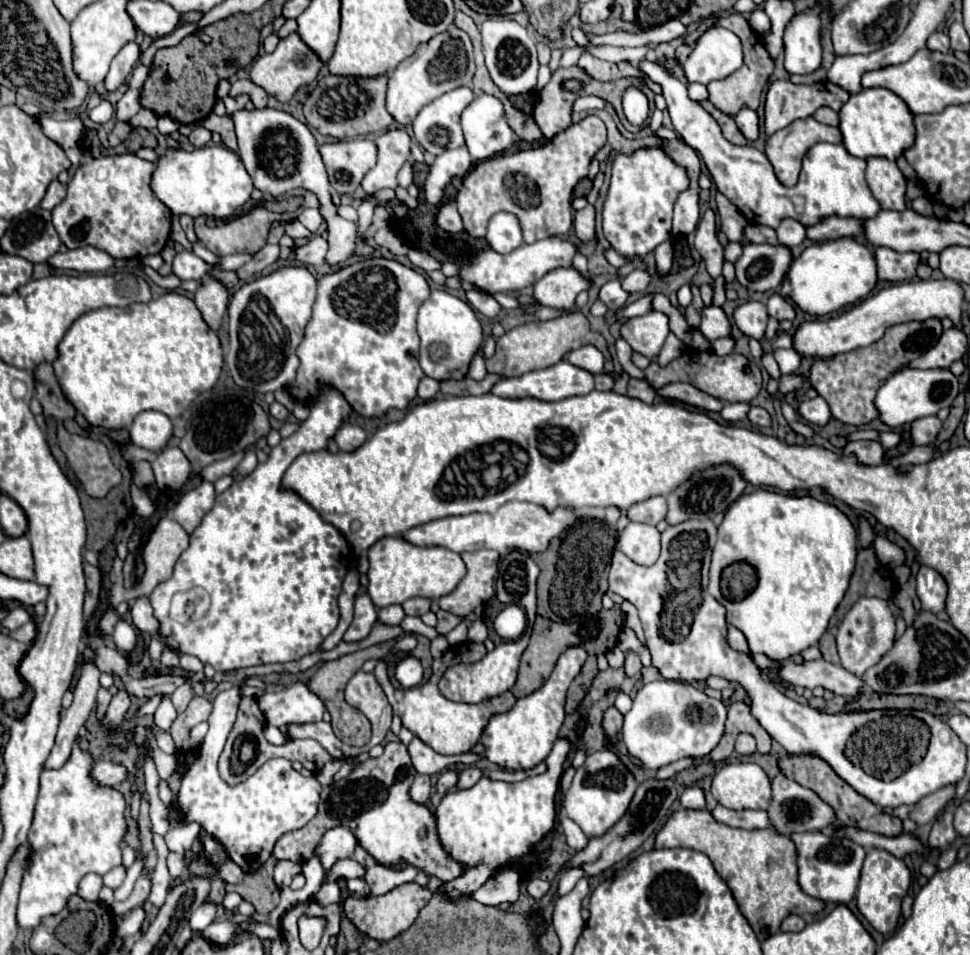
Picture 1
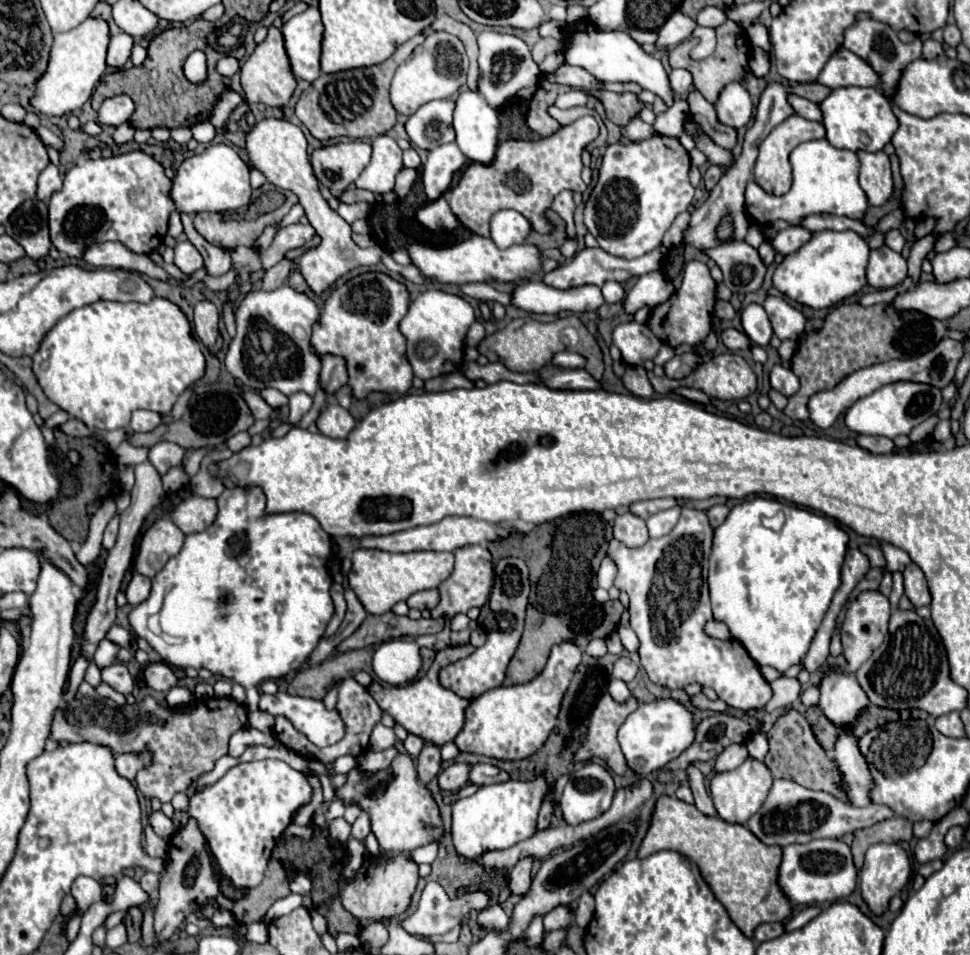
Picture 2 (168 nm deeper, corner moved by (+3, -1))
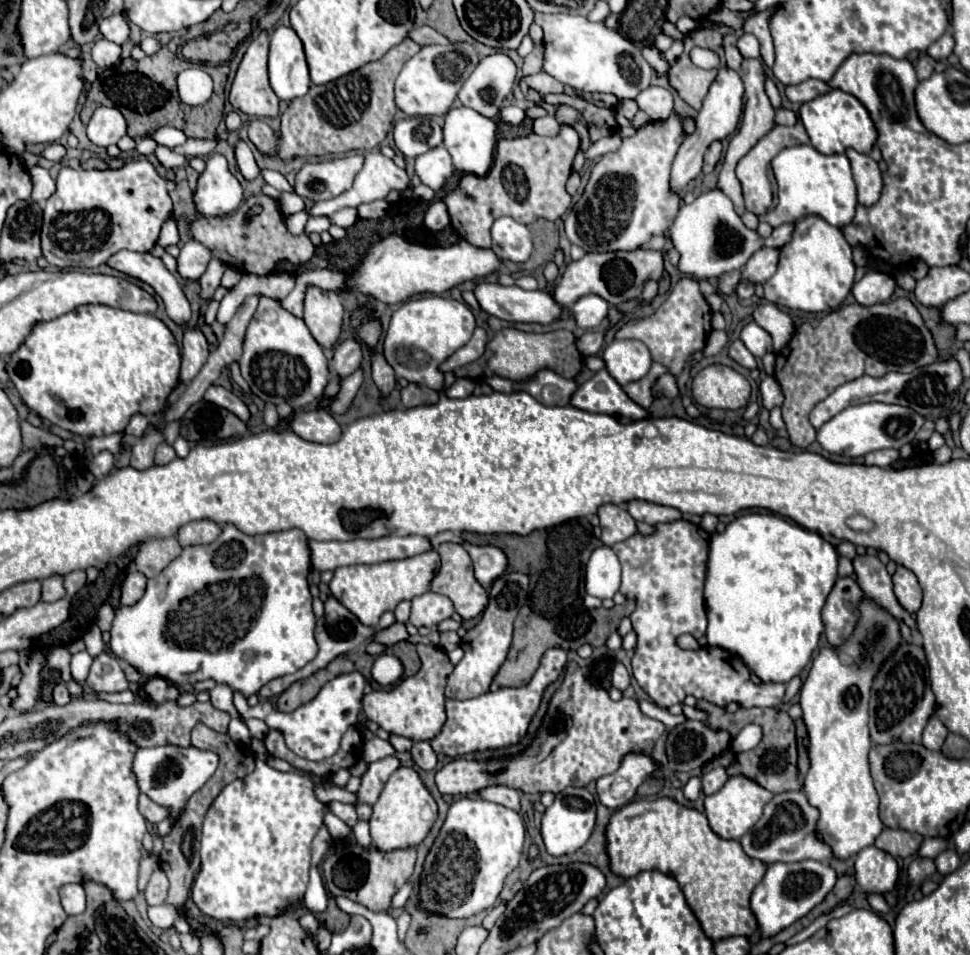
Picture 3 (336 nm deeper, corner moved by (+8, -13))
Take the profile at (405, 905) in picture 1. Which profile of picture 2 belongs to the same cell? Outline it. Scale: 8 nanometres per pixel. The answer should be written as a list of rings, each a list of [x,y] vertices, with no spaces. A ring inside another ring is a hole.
[[[406,854],[390,856],[390,860],[386,864],[376,864],[372,858],[368,858],[360,866],[360,870],[352,878],[352,882],[340,892],[340,902],[360,922],[390,920],[390,918],[400,916],[410,906],[418,878],[420,878],[418,866],[412,860],[408,860]]]

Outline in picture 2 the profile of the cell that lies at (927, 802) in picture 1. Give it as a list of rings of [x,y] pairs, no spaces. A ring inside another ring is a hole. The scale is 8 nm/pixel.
[[[774,780],[772,790],[762,804],[762,808],[746,822],[746,826],[764,842],[764,844],[806,844],[814,838],[842,838],[848,832],[854,832],[858,828],[874,826],[876,822],[892,818],[894,812],[888,806],[882,804],[870,804],[866,808],[848,806],[828,792],[814,792],[808,790],[794,780]]]

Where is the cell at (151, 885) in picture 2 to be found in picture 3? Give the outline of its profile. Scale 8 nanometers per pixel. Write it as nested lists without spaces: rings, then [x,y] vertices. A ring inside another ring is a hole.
[[[157,868],[157,870],[151,874],[151,880],[149,880],[147,890],[145,890],[145,898],[147,898],[149,906],[163,904],[165,898],[167,898],[167,890],[169,890],[169,880],[167,880],[165,872],[163,872],[161,868]]]

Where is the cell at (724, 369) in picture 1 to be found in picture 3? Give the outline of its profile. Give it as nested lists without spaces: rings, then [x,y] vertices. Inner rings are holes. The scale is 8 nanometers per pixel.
[[[711,364],[693,378],[693,398],[705,408],[737,410],[747,406],[751,386],[729,366]]]

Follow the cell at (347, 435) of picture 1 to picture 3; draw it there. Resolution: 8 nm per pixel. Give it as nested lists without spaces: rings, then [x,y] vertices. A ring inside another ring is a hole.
[[[311,410],[311,412],[295,414],[289,426],[303,440],[319,442],[319,444],[331,444],[331,440],[335,440],[335,436],[339,436],[341,432],[335,418],[327,414],[325,410]]]

